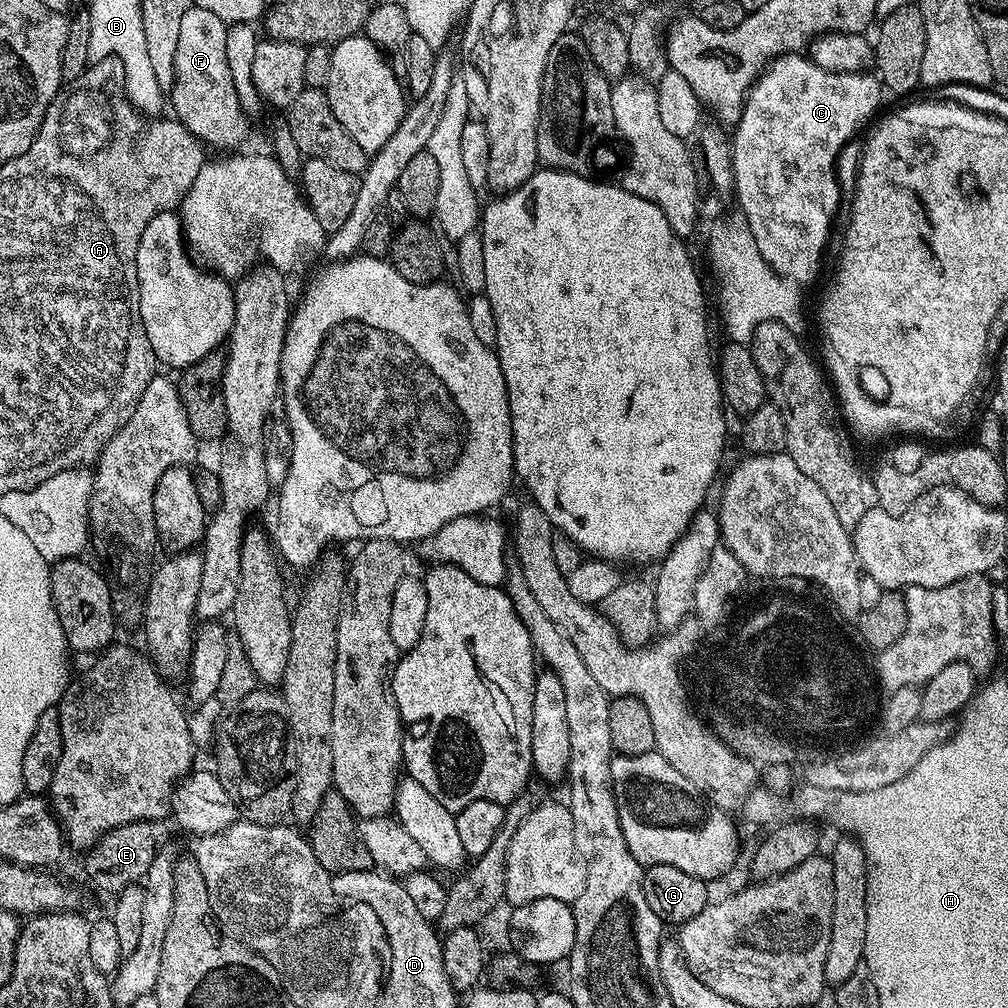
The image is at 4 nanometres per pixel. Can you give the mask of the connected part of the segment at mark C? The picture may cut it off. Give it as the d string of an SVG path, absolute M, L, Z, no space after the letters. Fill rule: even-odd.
M789 54L778 56L767 65L744 99L740 120L730 136L732 169L736 175L734 197L744 211L743 219L762 258L766 258L779 276L797 285L810 283L820 272L832 215L840 208L836 159L848 140L875 114L880 92L882 85L871 71L832 73L816 65L807 55Z

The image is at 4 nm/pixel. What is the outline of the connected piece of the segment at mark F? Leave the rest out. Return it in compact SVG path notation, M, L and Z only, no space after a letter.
M194 6L186 10L182 18L182 27L178 29L178 50L174 58L176 81L170 89L170 108L173 108L175 119L200 139L205 145L214 144L224 150L236 150L248 136L248 116L240 105L240 92L236 89L236 80L232 77L232 64L228 61L229 25L218 18L213 11Z

